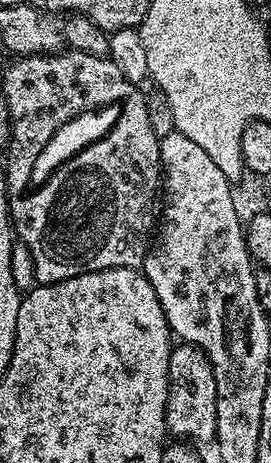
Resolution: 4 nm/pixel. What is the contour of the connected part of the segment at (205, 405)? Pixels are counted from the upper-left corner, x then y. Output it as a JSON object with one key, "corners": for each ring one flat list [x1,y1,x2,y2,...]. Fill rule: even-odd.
{"corners":[[180,343,170,355,168,398,164,424,173,438,184,443,211,442,216,435,216,380,212,364,197,345]]}

